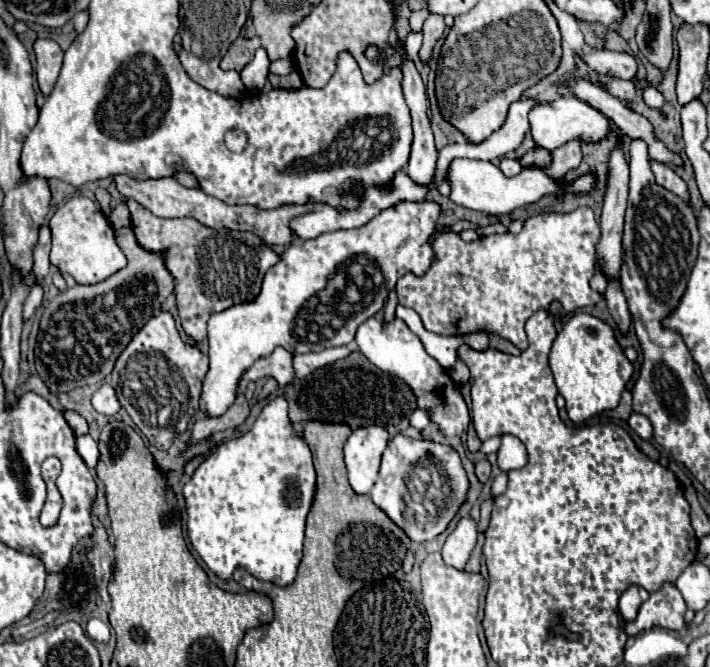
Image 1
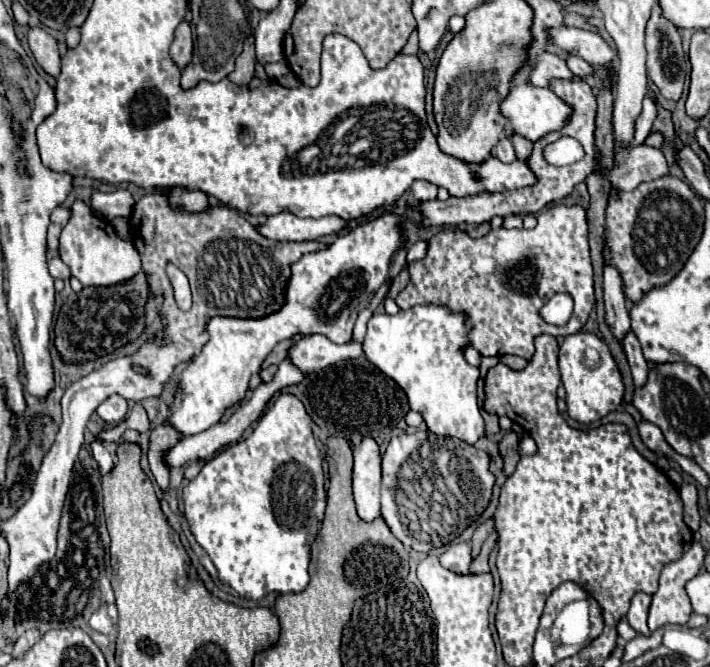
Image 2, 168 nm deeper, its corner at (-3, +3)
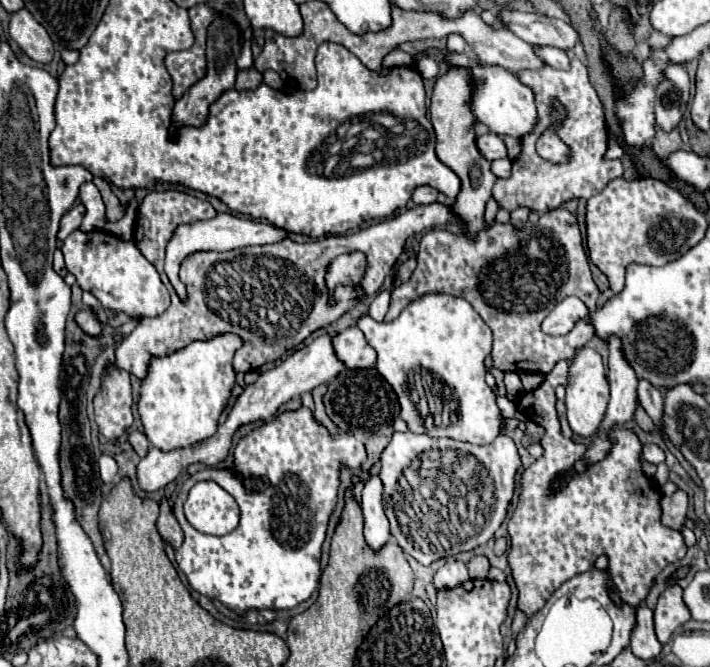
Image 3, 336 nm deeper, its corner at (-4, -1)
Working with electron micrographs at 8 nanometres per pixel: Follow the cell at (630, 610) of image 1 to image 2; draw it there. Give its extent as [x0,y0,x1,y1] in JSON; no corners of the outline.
[626,593,652,637]

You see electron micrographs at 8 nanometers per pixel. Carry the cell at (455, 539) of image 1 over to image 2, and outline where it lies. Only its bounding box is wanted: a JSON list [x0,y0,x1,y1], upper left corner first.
[440,543,472,575]

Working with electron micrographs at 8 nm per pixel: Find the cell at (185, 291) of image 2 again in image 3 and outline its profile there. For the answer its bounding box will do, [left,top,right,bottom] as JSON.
[165,213,289,301]

